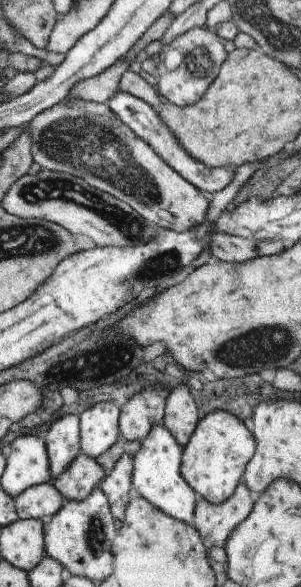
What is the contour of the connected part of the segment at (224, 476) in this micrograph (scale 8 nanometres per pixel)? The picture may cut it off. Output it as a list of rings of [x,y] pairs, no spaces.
[[[224,409],[207,412],[198,418],[197,425],[181,450],[179,471],[197,497],[220,504],[241,482],[247,461],[255,449],[254,437],[235,415]]]

